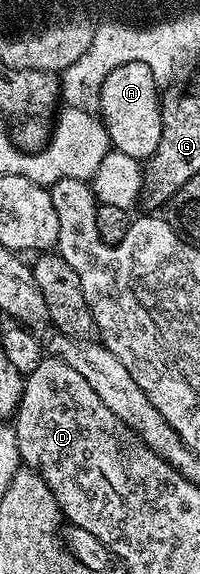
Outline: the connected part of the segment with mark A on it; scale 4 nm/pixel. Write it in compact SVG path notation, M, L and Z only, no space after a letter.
M127 62L107 75L100 90L98 113L115 150L141 161L153 155L161 141L162 97L158 90L160 85L145 62Z

